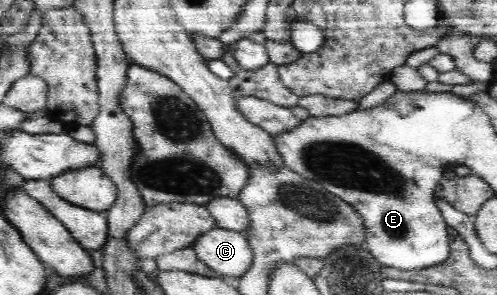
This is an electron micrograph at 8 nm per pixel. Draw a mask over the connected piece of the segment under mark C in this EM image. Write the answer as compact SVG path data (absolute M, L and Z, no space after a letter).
M216 227L197 240L191 248L205 265L218 275L241 277L251 268L254 252L244 232Z

